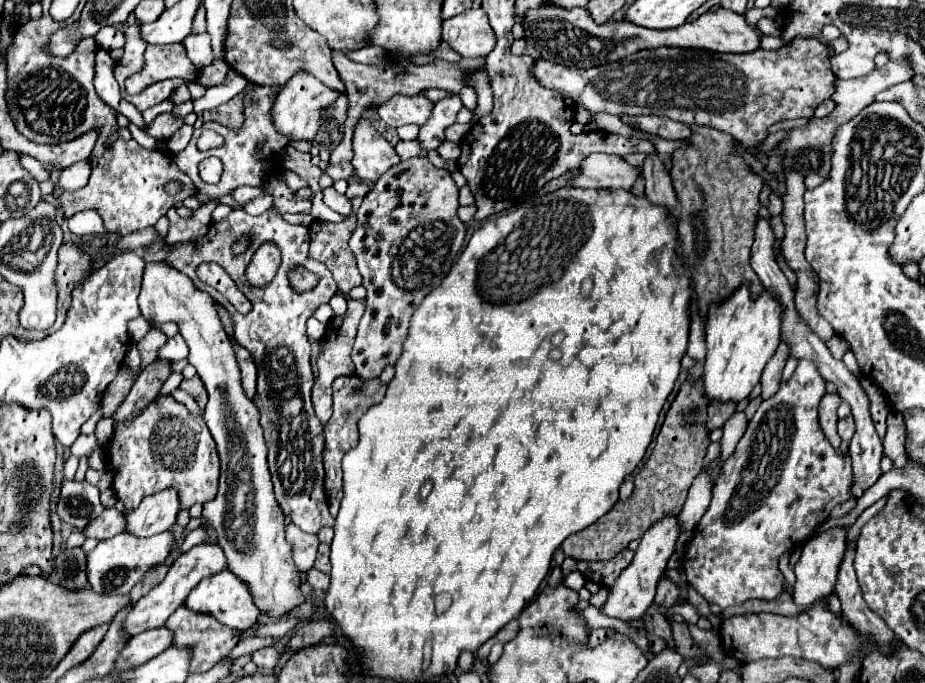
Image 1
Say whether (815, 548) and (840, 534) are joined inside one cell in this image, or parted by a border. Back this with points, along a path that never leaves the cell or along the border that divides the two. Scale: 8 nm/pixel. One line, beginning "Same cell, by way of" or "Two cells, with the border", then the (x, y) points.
Same cell, by way of (827, 537)

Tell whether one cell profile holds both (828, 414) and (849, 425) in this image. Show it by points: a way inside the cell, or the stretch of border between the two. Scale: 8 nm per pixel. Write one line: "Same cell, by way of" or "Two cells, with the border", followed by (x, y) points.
Two cells, with the border (838, 419), (837, 432), (839, 433), (839, 436), (841, 437), (842, 441)

